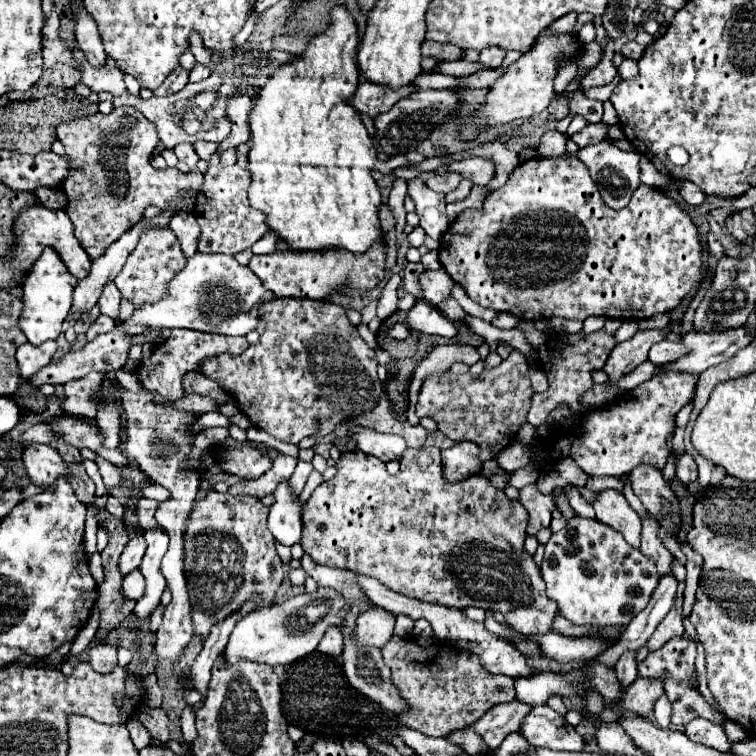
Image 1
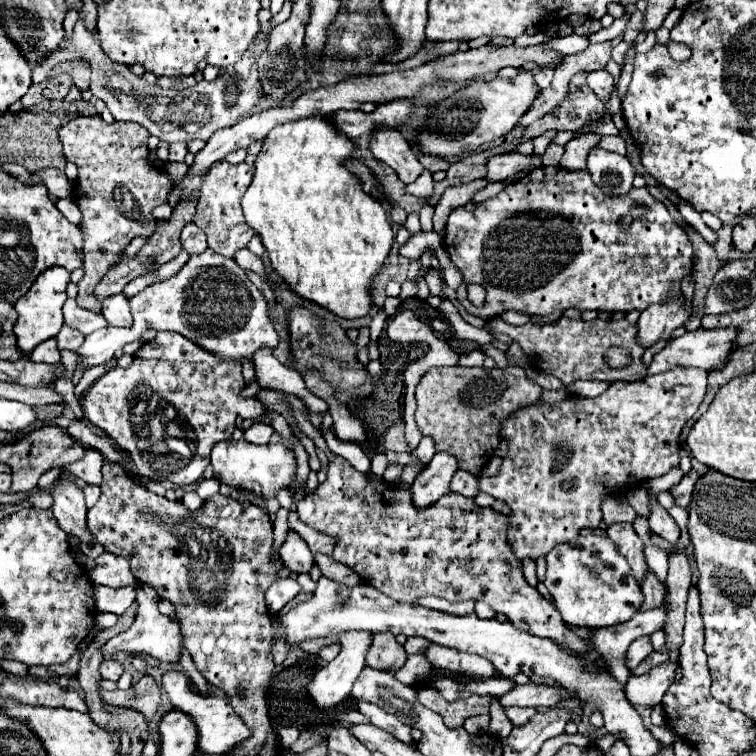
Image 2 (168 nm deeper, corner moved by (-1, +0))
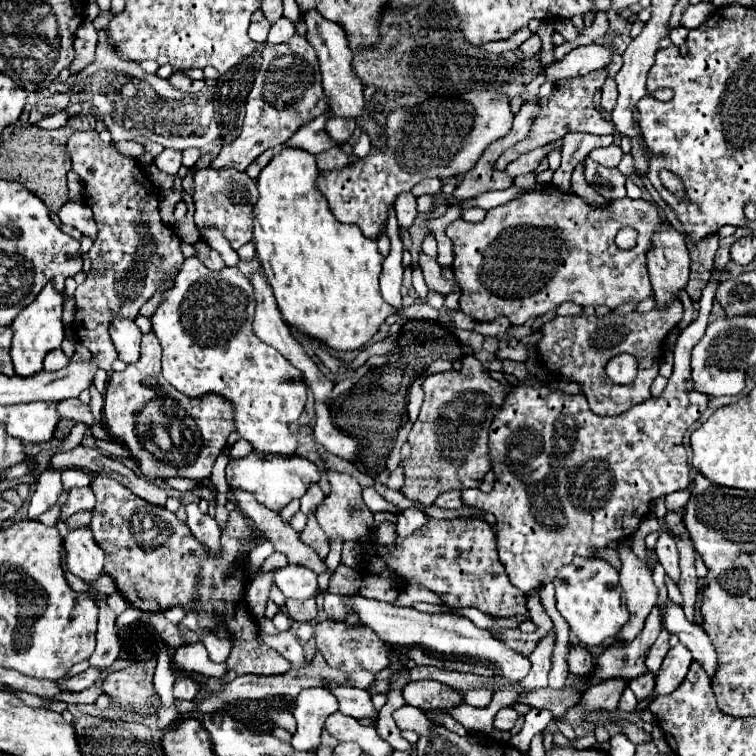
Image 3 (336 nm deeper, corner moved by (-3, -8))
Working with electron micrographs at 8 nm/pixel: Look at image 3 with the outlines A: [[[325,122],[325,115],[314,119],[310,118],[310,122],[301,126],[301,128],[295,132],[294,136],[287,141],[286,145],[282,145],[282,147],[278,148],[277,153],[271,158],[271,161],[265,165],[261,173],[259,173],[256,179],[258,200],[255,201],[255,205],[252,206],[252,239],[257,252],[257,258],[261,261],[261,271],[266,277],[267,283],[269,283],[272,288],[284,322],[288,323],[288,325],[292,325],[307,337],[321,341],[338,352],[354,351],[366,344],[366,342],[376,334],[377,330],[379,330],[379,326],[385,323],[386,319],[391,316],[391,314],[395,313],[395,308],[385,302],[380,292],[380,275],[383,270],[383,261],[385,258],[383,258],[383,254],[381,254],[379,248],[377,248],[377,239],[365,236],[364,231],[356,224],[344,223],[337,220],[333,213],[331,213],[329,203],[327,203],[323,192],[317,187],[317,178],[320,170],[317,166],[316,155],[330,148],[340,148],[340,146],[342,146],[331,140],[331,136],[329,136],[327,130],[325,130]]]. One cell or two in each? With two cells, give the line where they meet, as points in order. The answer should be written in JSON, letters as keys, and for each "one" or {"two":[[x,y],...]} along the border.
{"A":{"two":[[286,145],[302,147],[315,155]]}}

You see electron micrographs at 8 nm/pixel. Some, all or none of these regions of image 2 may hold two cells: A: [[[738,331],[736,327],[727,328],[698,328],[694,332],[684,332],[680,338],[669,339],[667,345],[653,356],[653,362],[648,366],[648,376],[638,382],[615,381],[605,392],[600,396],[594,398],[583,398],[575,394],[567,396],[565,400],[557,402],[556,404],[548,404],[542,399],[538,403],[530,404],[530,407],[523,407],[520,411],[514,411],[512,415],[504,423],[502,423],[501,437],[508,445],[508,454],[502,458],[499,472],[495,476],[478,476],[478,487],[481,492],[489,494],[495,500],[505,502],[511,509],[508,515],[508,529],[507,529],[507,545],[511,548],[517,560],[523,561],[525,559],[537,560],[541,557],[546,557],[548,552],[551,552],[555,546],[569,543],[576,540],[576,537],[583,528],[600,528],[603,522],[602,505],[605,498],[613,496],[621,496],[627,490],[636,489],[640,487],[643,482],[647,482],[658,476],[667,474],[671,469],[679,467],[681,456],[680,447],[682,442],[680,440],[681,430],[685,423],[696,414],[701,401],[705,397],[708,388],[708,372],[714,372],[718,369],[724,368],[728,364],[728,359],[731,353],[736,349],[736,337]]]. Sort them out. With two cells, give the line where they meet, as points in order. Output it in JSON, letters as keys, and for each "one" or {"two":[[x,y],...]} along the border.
{"A":{"two":[[707,372],[699,367],[678,365],[648,375]]}}

